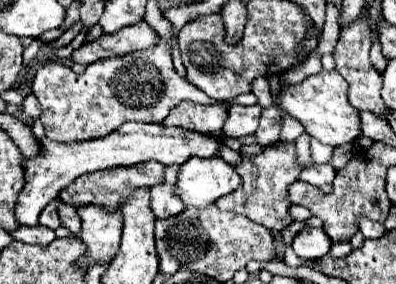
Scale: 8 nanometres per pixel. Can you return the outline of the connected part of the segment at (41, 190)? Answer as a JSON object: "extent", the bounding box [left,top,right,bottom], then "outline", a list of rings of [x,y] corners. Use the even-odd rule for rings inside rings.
{"extent":[16,123,220,225],"outline":[[[126,123],[120,125],[114,133],[94,139],[94,141],[76,141],[76,143],[58,143],[50,139],[38,139],[40,153],[32,159],[24,159],[26,185],[18,197],[16,217],[20,225],[38,225],[38,213],[60,195],[60,191],[78,179],[84,173],[112,169],[112,167],[134,167],[146,161],[160,161],[162,165],[182,165],[190,157],[214,157],[220,139],[212,139],[200,133],[188,133],[186,129],[166,129],[156,123]]]}

